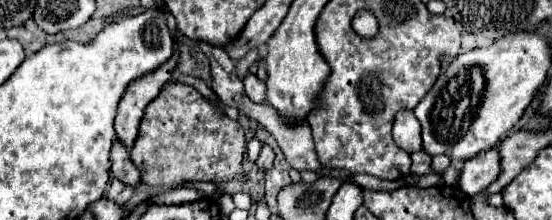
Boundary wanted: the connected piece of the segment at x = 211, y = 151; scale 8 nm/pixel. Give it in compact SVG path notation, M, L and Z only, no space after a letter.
M166 84L162 92L148 104L146 116L140 124L140 134L130 150L130 158L140 170L142 182L156 186L156 188L172 188L182 186L186 182L246 182L246 174L242 168L242 158L246 152L244 130L236 120L230 120L224 110L204 98L194 86L188 84Z

